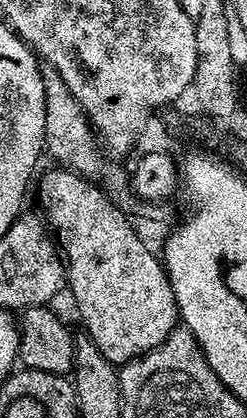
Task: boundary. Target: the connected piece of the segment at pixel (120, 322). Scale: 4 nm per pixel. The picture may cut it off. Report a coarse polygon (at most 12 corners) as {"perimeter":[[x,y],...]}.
{"perimeter":[[53,169],[45,222],[115,365],[179,326],[163,260],[96,183]]}

